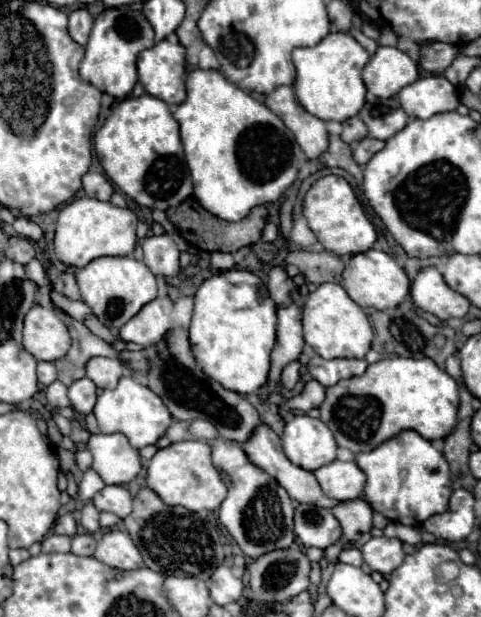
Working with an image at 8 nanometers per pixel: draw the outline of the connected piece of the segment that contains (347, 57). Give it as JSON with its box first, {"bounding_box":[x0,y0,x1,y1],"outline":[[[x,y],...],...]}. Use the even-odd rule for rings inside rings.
{"bounding_box":[293,33,369,121],"outline":[[[329,33],[315,47],[301,47],[293,51],[293,63],[297,69],[295,95],[299,103],[315,117],[323,121],[347,121],[355,117],[365,103],[365,85],[361,71],[369,61],[369,53],[349,33]]]}

